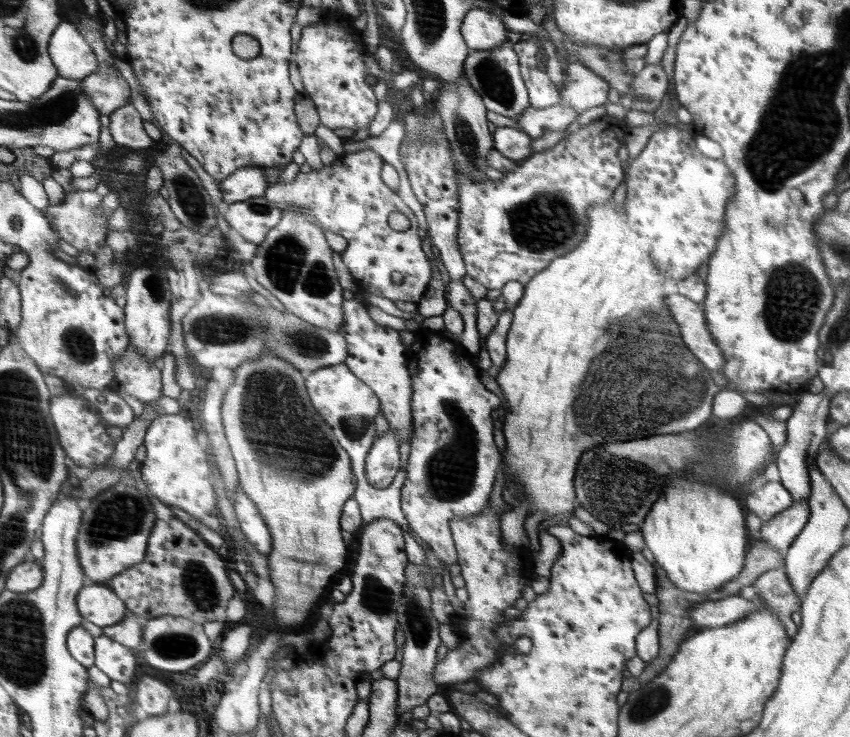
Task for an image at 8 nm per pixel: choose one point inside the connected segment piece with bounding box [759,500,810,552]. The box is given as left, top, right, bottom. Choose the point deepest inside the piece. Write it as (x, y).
(780, 532)

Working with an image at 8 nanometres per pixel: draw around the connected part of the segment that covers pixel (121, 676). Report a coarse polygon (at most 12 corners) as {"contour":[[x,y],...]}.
{"contour":[[97,638],[97,663],[113,680],[133,683],[136,650]]}

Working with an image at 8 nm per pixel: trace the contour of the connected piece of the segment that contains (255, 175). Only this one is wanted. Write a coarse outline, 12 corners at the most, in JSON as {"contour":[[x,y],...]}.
{"contour":[[260,167],[238,168],[220,182],[225,202],[260,197],[268,188]]}

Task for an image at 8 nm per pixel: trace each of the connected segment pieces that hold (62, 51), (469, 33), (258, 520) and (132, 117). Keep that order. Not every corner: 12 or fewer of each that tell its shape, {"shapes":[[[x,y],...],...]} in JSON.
{"shapes":[[[64,21],[50,53],[61,76],[85,80],[98,54],[72,21]],[[487,8],[465,16],[461,35],[470,50],[492,51],[506,42],[500,17]],[[240,485],[234,510],[240,530],[257,552],[268,555],[270,531]],[[132,102],[115,110],[113,140],[132,149],[156,146]]]}

